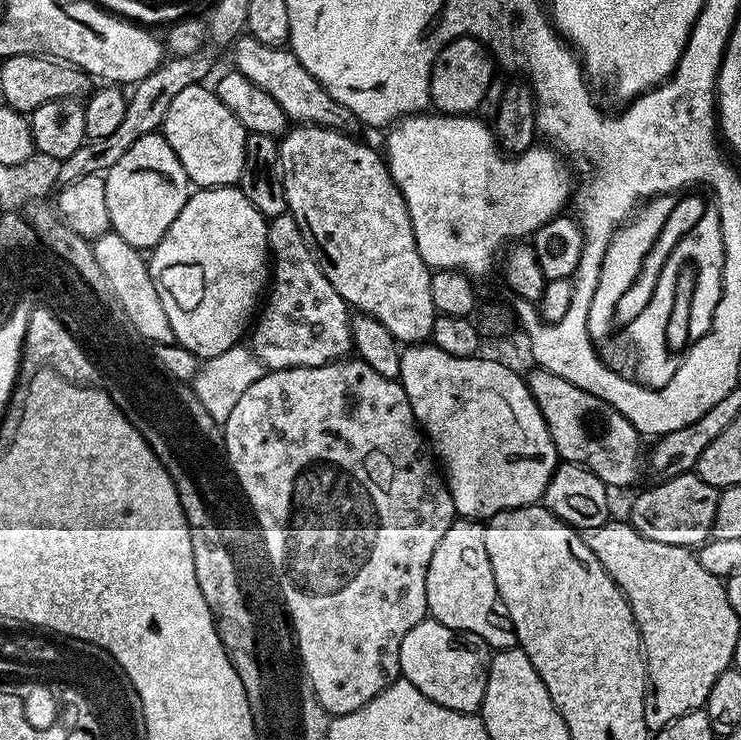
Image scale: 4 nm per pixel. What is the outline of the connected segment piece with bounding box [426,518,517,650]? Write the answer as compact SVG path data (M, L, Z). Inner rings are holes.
M457 518L452 521L450 530L446 530L446 534L442 534L442 542L438 542L438 547L434 549L434 558L430 558L430 566L426 570L426 602L428 603L428 611L431 619L437 620L442 626L452 628L455 632L462 632L469 636L482 638L484 643L492 650L517 647L516 634L512 631L511 627L503 626L504 628L499 628L499 626L492 621L492 611L498 608L498 597L496 595L496 583L494 582L494 570L490 566L490 554L486 554L486 534L484 533L483 523L467 518Z

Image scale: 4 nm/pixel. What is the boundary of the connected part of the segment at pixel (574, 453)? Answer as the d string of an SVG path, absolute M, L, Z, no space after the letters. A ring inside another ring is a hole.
M536 366L532 373L527 373L526 383L542 418L546 422L546 430L550 434L556 455L561 461L577 464L590 474L597 476L609 489L628 488L642 472L642 452L640 456L641 432L634 427L622 414L618 414L608 404L596 400L594 394L574 386L574 382L566 382L566 378L558 378L558 374L550 374L550 370Z

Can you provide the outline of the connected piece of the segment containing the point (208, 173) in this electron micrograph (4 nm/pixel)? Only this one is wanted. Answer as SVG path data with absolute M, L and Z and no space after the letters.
M195 84L181 90L178 98L170 102L170 110L166 110L162 133L193 185L201 189L239 185L242 162L250 156L250 133L234 114L230 114L230 110L226 110L226 106L222 106L211 87Z

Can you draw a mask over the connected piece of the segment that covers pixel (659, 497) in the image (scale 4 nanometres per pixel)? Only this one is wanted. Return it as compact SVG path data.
M695 474L675 476L663 482L653 483L653 488L640 492L632 500L632 509L627 519L635 526L640 536L650 538L654 542L666 542L674 546L695 549L708 543L714 526L714 514L718 510L720 492L714 486L702 482L702 478Z

